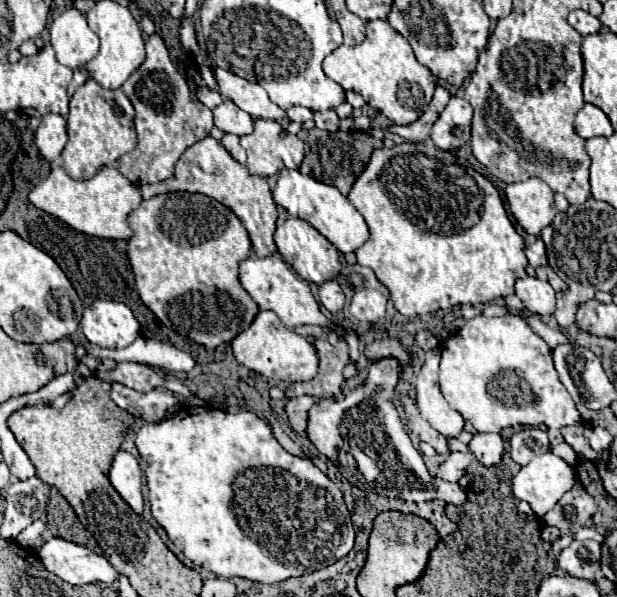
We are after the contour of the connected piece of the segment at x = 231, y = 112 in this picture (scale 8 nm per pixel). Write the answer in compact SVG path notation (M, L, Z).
M223 101L219 107L215 107L213 121L215 127L219 127L223 133L233 133L241 137L253 131L253 117L241 111L233 101Z

